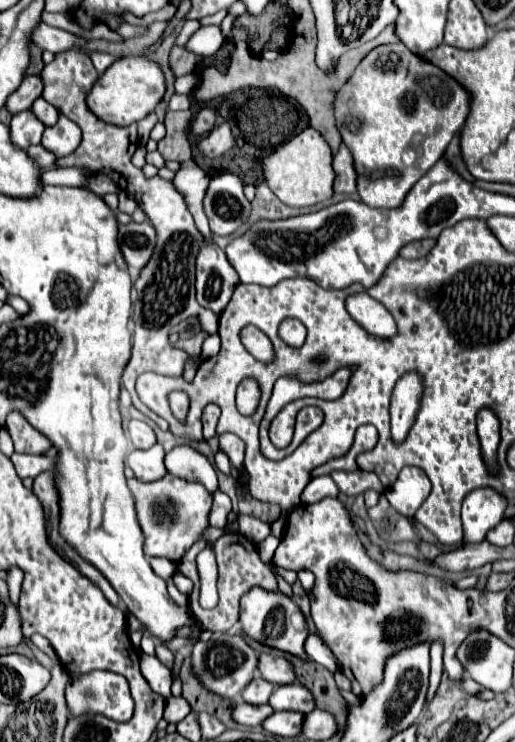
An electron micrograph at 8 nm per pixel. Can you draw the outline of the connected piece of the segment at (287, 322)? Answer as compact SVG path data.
M284 319L278 327L278 335L292 347L302 347L306 341L306 327L298 319Z

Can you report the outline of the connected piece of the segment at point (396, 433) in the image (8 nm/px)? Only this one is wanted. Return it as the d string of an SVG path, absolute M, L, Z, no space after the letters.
M404 373L394 387L392 393L392 441L404 443L408 437L412 423L416 421L416 413L420 409L420 399L424 393L424 383L420 373Z

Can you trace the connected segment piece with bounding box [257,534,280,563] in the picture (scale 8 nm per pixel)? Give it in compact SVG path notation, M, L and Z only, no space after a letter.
M270 534L264 541L258 544L258 554L264 563L269 563L280 541Z

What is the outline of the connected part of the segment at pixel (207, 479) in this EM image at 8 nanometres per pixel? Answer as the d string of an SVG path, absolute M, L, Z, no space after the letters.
M178 445L166 453L168 473L184 477L186 481L196 481L204 485L210 493L218 489L218 477L206 455L192 449L190 445Z

